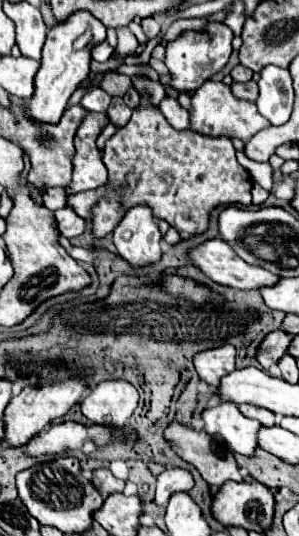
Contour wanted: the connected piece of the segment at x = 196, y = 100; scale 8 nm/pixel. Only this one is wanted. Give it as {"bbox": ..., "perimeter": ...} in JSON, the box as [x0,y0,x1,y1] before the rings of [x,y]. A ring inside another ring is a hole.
{"bbox":[190,80,270,144],"perimeter":[[[206,80],[202,84],[202,88],[194,90],[194,94],[192,94],[190,128],[194,132],[208,134],[208,136],[230,136],[230,138],[238,138],[246,144],[254,134],[258,134],[260,130],[264,130],[268,126],[270,126],[270,122],[260,116],[256,104],[234,98],[230,92],[230,86],[226,86],[224,82]]]}

